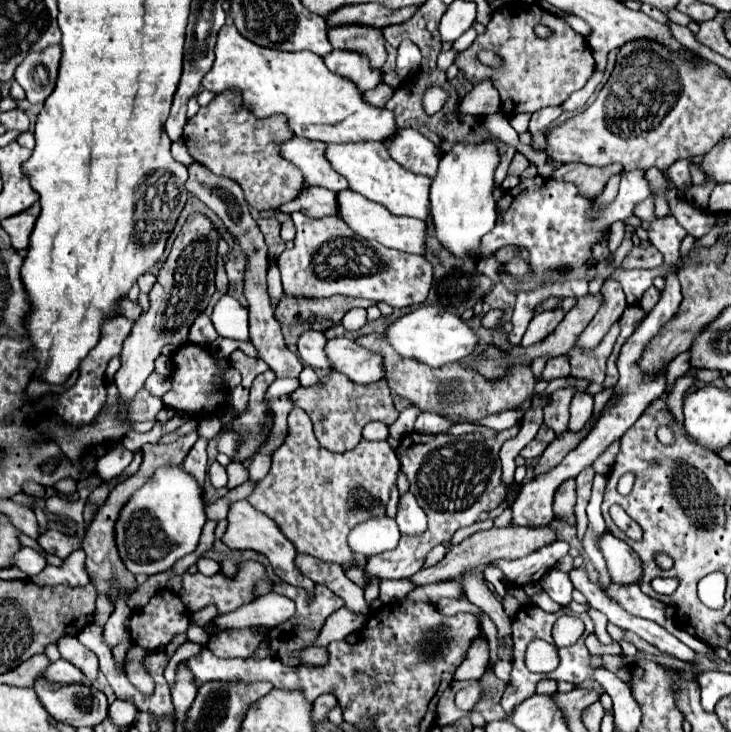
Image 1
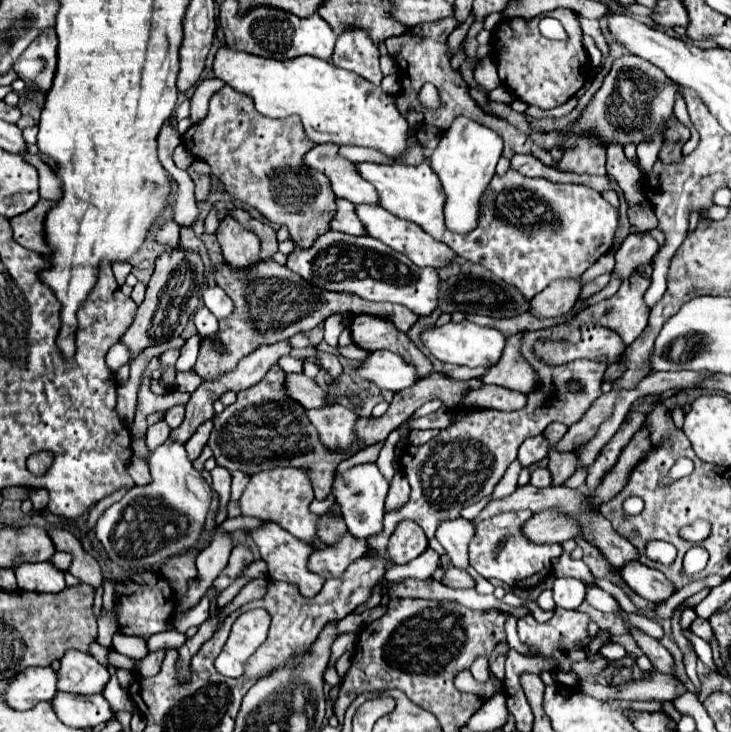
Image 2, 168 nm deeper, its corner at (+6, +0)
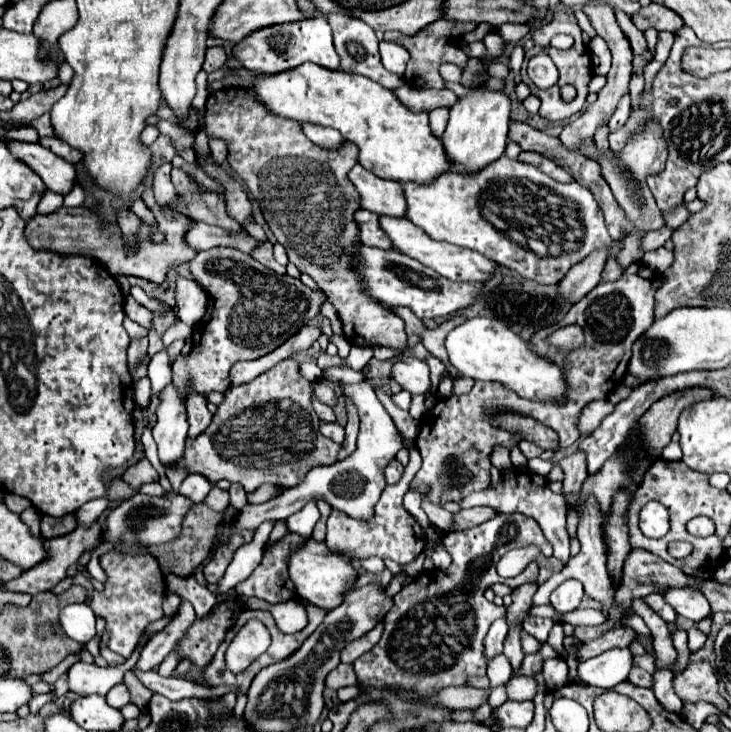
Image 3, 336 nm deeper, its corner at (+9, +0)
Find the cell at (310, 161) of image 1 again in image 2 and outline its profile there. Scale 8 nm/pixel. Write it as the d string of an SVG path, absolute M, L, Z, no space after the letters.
M318 144L304 156L304 164L322 172L330 180L330 188L338 198L354 204L376 204L376 190L354 172L354 164L340 156L336 144Z

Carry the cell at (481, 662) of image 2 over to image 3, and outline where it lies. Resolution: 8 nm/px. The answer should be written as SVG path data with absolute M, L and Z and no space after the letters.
M505 618L493 622L493 626L485 638L485 656L487 658L493 658L503 652L503 640L505 640L507 632L509 632L509 626L507 626Z

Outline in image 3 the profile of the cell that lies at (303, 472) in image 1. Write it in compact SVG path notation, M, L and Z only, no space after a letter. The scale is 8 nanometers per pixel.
M321 422L321 434L332 439L336 443L343 443L345 438L345 429L339 424L325 424Z

